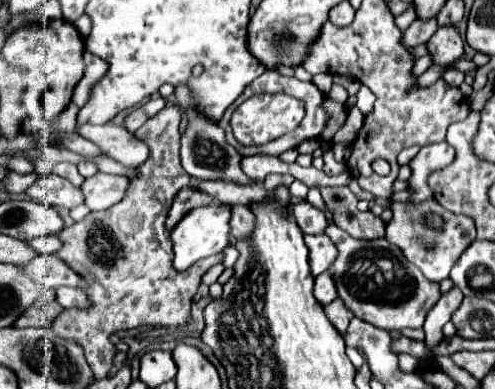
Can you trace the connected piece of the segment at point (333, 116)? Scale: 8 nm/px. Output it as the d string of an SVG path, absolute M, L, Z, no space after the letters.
M326 97L323 101L323 109L327 109L327 127L321 133L321 139L331 139L347 121L347 105L331 101Z

